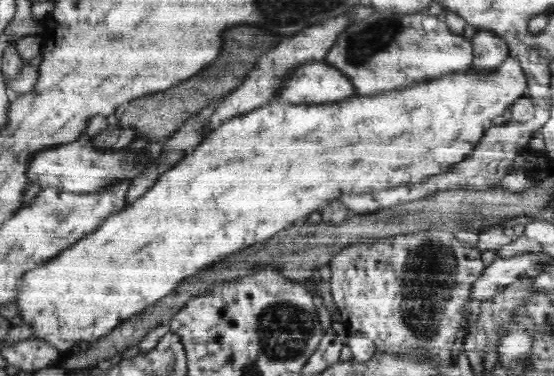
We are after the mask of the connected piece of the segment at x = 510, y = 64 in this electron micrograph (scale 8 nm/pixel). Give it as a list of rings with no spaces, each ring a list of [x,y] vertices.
[[[511,55],[505,58],[498,69],[491,70],[490,74],[481,74],[481,72],[476,71],[475,67],[471,67],[467,72],[431,78],[411,84],[407,89],[401,89],[401,91],[382,93],[383,95],[375,95],[375,97],[357,95],[357,99],[347,98],[345,101],[324,104],[291,104],[286,101],[273,100],[263,107],[249,111],[249,113],[224,120],[219,127],[215,127],[205,136],[197,147],[192,148],[184,159],[179,160],[173,168],[156,179],[156,183],[145,195],[128,204],[121,211],[109,215],[97,231],[83,237],[83,239],[71,245],[69,249],[61,251],[57,257],[53,257],[47,263],[40,264],[39,267],[27,271],[23,275],[23,279],[20,280],[23,281],[19,285],[21,291],[17,291],[16,295],[17,316],[31,326],[33,337],[51,343],[64,355],[76,352],[81,341],[92,343],[100,340],[131,316],[145,311],[153,304],[158,303],[163,297],[171,295],[185,278],[189,278],[205,267],[215,264],[225,255],[229,256],[247,247],[254,247],[256,243],[272,239],[282,230],[286,230],[296,223],[304,222],[311,213],[320,211],[322,207],[332,201],[337,201],[341,198],[341,195],[369,193],[369,191],[379,192],[379,189],[387,190],[409,183],[424,183],[429,177],[448,173],[457,163],[465,161],[468,156],[471,156],[471,151],[477,147],[485,129],[489,129],[493,125],[491,121],[495,117],[499,117],[517,99],[527,98],[529,95],[528,81],[523,68]]]

